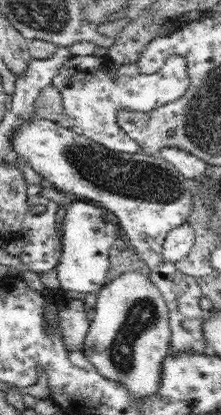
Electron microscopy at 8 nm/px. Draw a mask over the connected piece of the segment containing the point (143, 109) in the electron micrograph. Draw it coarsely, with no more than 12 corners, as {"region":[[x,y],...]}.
{"region":[[72,56],[51,85],[59,124],[132,154],[119,111],[149,113],[188,91],[186,60],[153,74]]}

